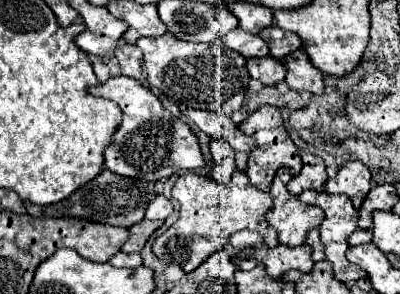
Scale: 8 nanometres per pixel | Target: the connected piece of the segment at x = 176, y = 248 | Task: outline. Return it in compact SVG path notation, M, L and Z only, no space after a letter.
M235 171L227 185L215 183L215 179L199 177L195 173L183 173L173 185L173 199L179 201L179 219L161 233L153 243L153 253L165 263L177 263L185 273L195 271L213 251L225 247L235 231L253 229L261 233L267 247L275 247L275 229L265 221L265 213L271 209L271 195L251 187L243 171Z

